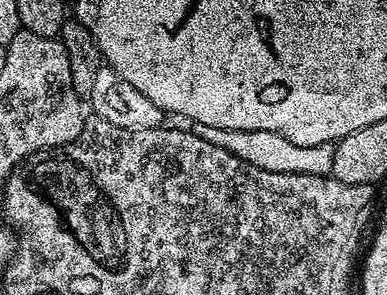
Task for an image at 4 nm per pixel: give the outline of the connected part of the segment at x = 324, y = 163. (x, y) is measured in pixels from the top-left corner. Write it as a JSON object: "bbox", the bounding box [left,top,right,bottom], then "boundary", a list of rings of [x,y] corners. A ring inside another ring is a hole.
{"bbox":[188,122,334,177],"boundary":[[[189,122],[188,128],[192,135],[222,147],[236,155],[236,159],[244,159],[244,163],[252,163],[252,167],[260,167],[260,171],[276,171],[277,173],[292,173],[294,175],[320,175],[329,177],[332,174],[332,159],[334,145],[331,143],[316,143],[316,147],[300,147],[284,139],[284,135],[276,135],[276,131],[236,131],[228,127],[212,127],[204,123]]]}

